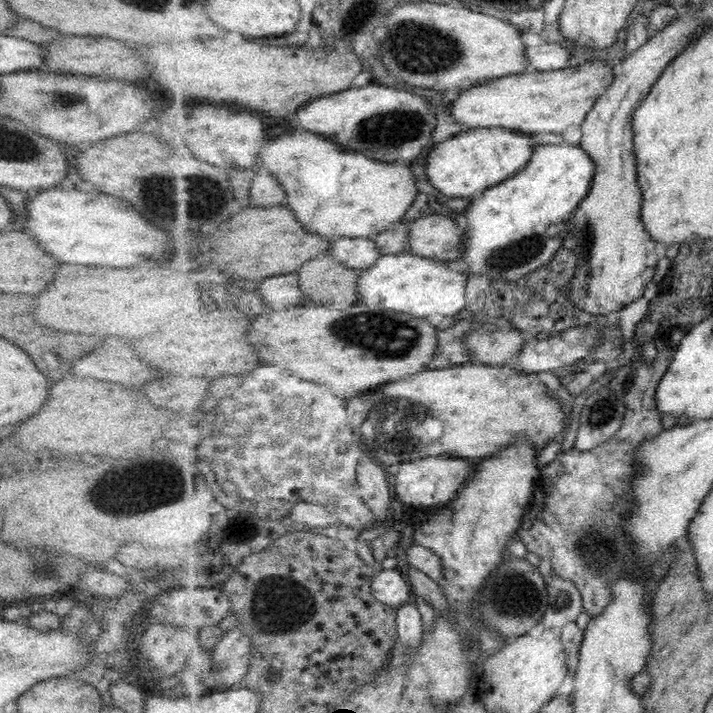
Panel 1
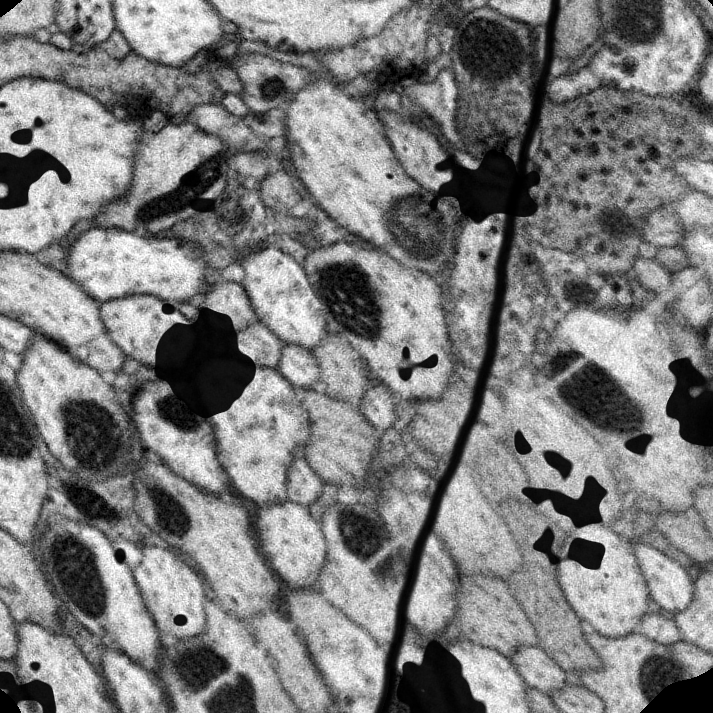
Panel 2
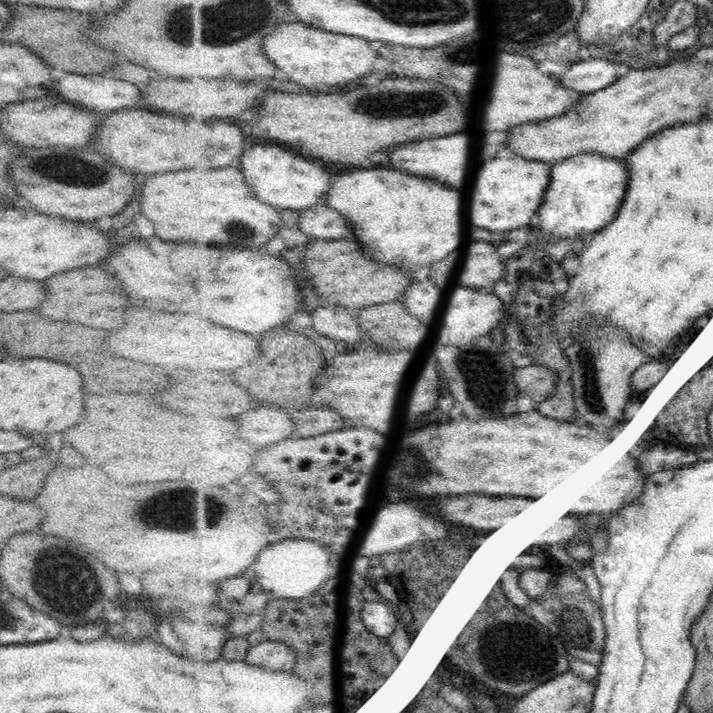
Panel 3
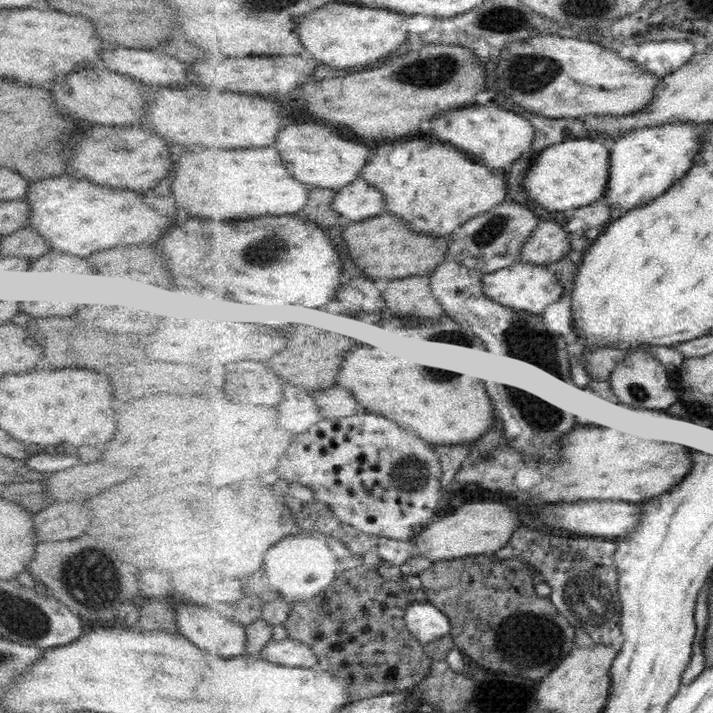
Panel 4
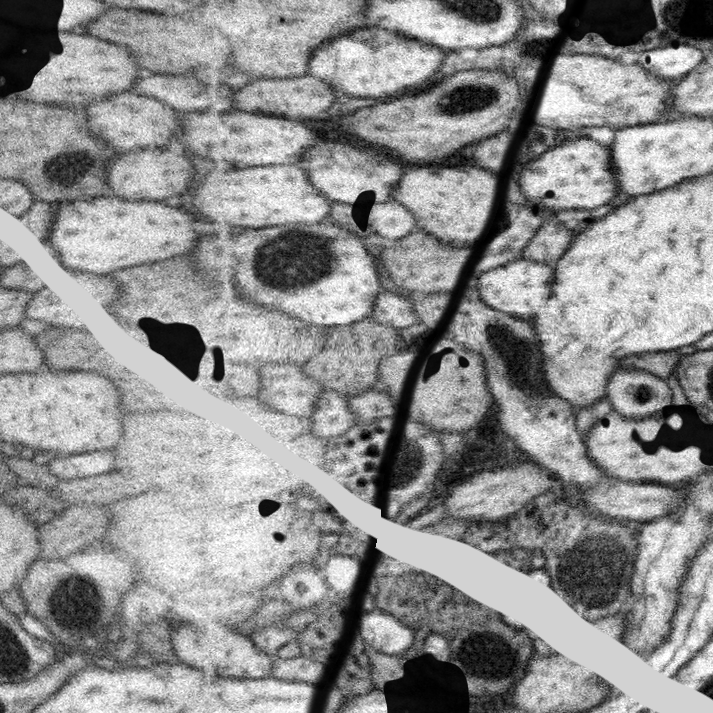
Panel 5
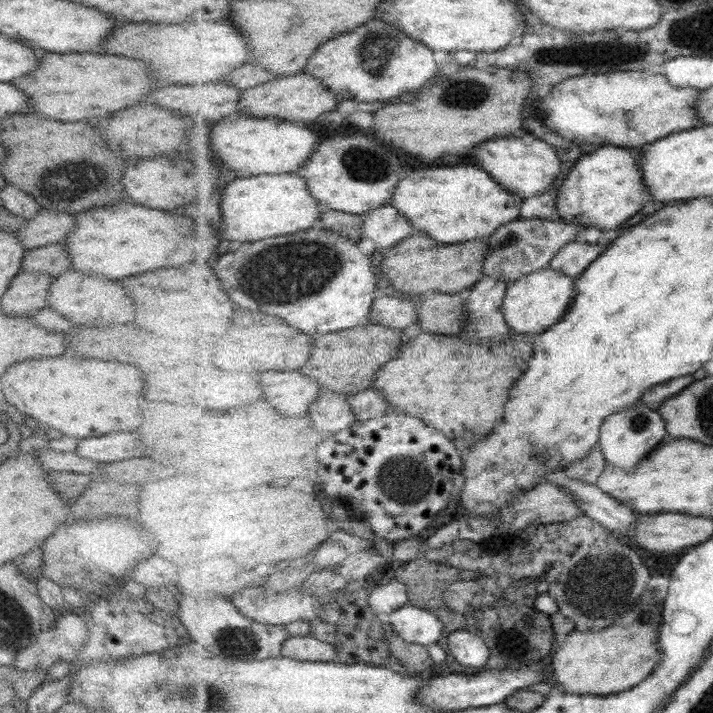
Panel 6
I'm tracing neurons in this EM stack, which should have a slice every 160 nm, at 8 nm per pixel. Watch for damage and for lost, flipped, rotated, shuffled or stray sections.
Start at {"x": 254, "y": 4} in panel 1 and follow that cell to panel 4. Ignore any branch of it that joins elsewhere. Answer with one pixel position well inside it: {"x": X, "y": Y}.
{"x": 347, "y": 36}

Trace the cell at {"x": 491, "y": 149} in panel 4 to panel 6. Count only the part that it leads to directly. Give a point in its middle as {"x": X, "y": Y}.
{"x": 527, "y": 167}

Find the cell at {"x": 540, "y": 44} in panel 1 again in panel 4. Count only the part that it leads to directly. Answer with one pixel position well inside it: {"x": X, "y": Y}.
{"x": 664, "y": 58}

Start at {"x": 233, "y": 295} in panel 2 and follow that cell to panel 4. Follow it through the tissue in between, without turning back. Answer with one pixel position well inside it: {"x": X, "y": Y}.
{"x": 550, "y": 243}

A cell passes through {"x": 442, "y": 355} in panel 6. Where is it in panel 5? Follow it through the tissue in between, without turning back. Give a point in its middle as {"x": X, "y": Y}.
{"x": 438, "y": 381}

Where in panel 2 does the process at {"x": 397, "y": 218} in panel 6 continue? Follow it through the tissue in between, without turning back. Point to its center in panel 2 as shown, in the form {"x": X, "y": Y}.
{"x": 304, "y": 485}

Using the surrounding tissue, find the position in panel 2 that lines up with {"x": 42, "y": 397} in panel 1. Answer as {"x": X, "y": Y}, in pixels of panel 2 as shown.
{"x": 600, "y": 535}

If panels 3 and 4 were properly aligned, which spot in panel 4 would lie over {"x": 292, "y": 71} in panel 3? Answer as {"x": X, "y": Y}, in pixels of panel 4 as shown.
{"x": 310, "y": 51}

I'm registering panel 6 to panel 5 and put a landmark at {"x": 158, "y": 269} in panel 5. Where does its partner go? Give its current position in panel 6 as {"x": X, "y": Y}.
{"x": 140, "y": 281}

